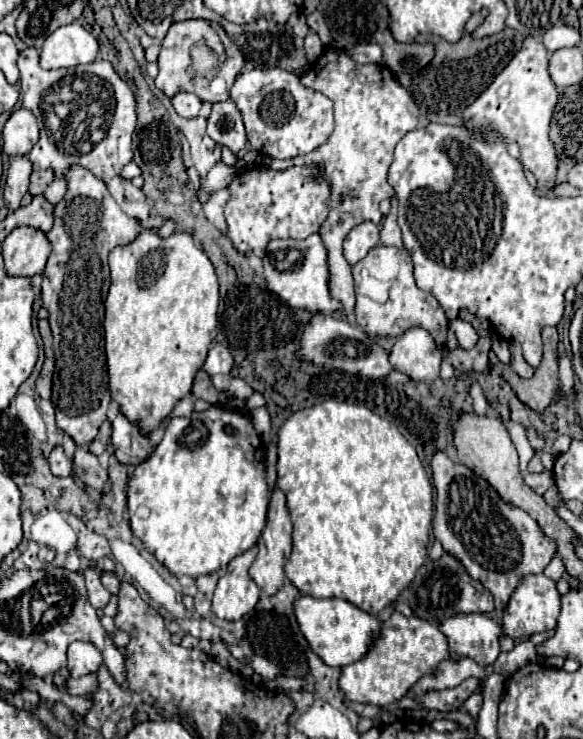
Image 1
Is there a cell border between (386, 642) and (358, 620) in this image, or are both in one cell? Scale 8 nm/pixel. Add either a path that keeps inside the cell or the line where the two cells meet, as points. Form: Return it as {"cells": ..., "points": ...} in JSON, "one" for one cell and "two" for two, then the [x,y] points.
{"cells":"two","points":[[341,668],[361,661],[369,653],[371,643],[374,642],[375,635],[379,634],[383,622]]}

